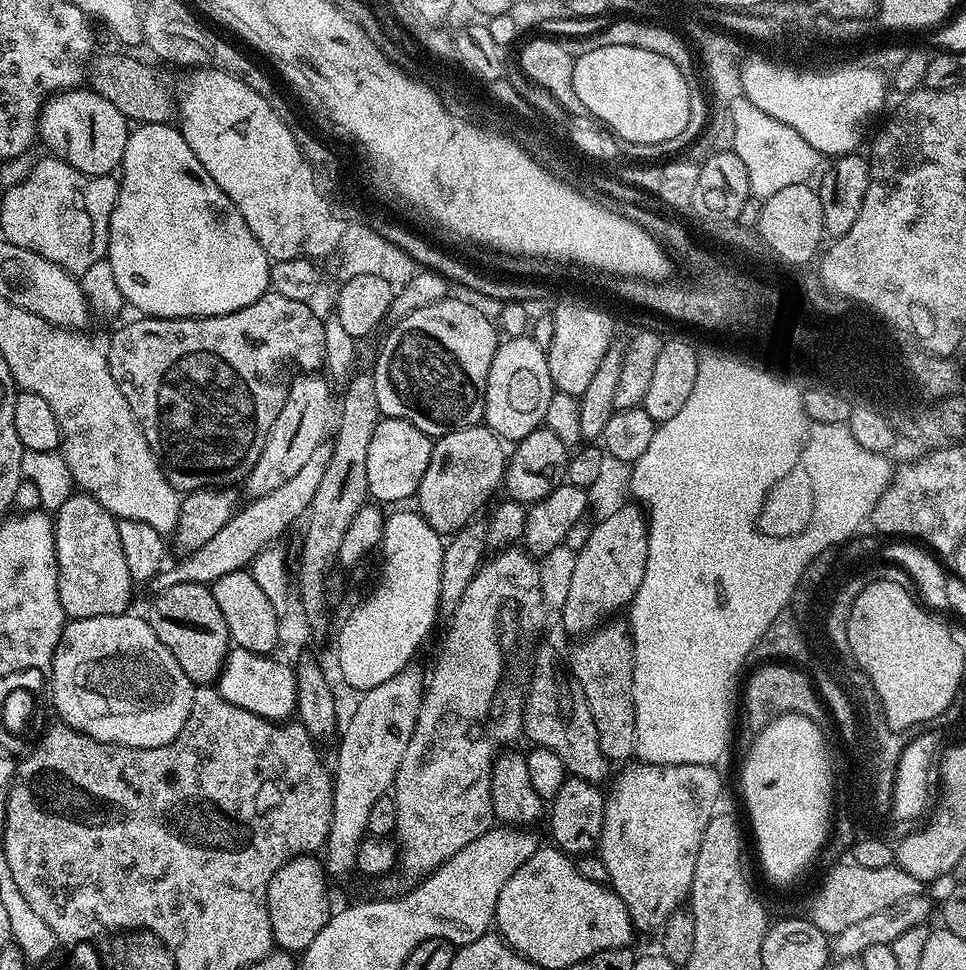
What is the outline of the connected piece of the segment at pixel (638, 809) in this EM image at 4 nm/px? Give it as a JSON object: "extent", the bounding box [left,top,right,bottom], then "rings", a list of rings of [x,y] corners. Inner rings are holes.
{"extent":[598,762,720,933],"rings":[[[632,762],[616,781],[611,781],[612,789],[607,789],[604,801],[604,825],[598,845],[600,861],[606,866],[606,874],[610,881],[612,891],[622,898],[626,910],[632,919],[633,929],[640,932],[659,933],[665,922],[681,907],[680,904],[689,899],[692,883],[694,882],[694,862],[698,862],[698,846],[702,846],[702,834],[706,834],[706,826],[710,826],[713,816],[717,815],[716,803],[720,800],[720,776],[715,767],[706,764],[646,764],[643,762]]]}

